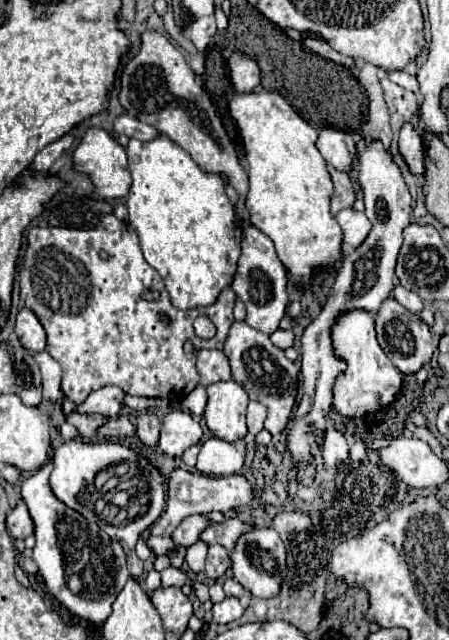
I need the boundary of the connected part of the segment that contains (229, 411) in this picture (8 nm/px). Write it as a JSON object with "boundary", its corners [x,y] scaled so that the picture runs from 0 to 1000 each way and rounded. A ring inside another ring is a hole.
{"boundary":[[[523,594],[465,600],[452,656],[470,678],[501,691],[528,691],[546,684],[550,628],[555,622],[546,609]]]}

